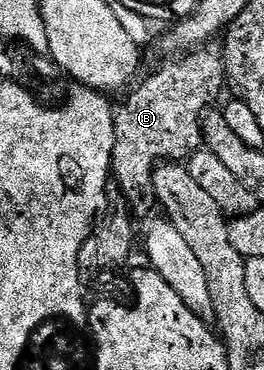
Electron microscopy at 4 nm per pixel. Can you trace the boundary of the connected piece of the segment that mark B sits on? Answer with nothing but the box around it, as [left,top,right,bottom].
[110,44,226,220]

